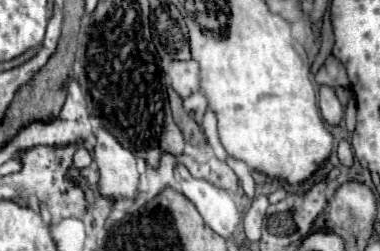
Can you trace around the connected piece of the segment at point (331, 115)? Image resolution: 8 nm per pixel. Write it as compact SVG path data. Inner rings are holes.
M321 85L319 87L319 105L321 105L323 119L329 125L337 125L343 119L343 107L341 107L333 87L329 87L329 85Z

